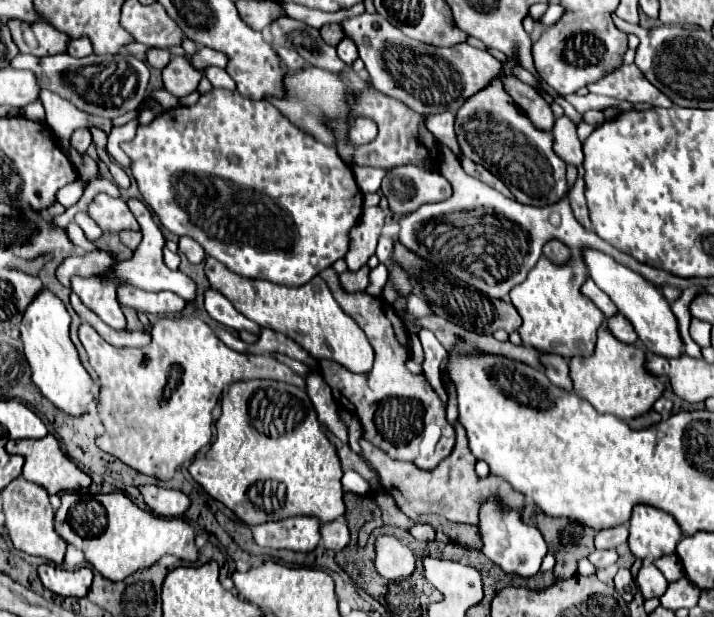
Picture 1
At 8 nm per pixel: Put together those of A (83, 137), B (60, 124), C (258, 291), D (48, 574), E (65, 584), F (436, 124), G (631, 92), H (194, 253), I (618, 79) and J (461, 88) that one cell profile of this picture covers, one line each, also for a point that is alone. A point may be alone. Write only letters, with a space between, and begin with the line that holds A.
A
B
C
D E
F
G I
H
J

